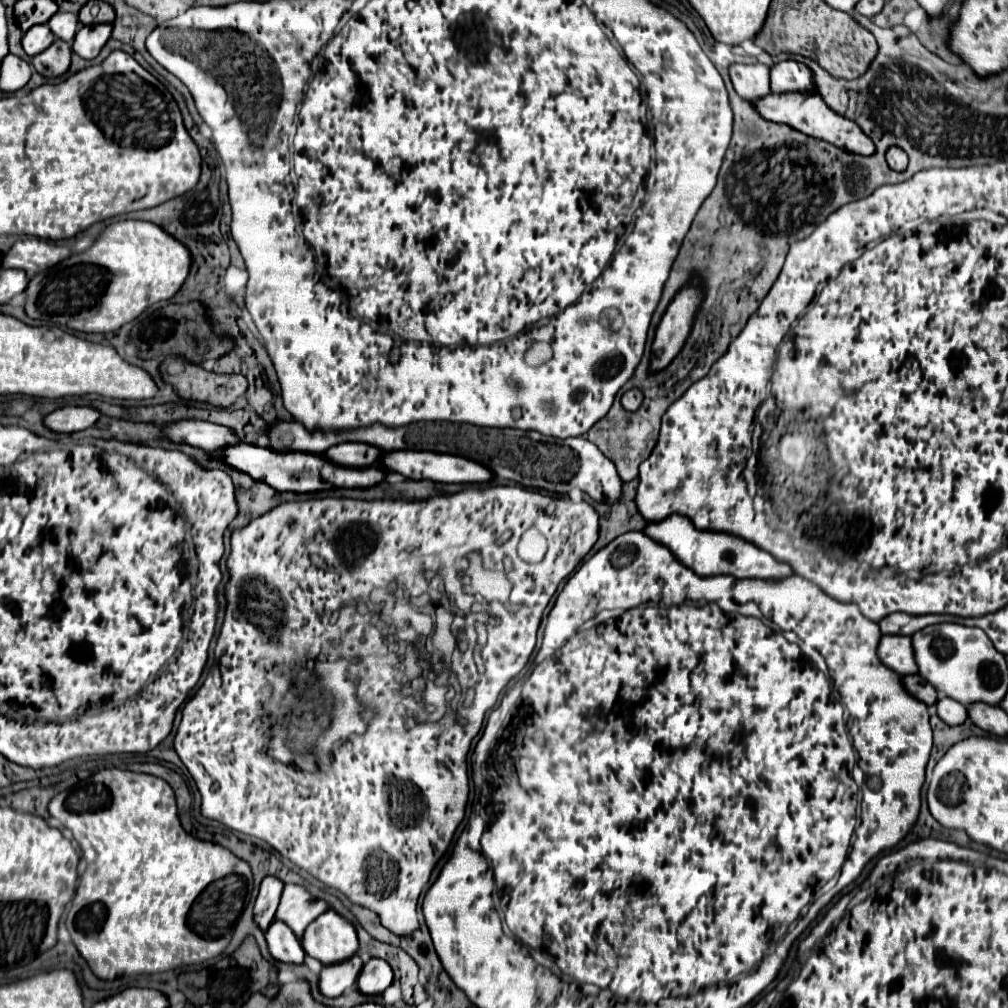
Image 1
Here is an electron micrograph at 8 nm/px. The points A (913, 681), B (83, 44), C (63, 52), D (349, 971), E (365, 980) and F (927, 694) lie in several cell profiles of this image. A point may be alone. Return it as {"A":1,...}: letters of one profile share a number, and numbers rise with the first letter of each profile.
{"A":1,"B":2,"C":3,"D":4,"E":5,"F":1}

